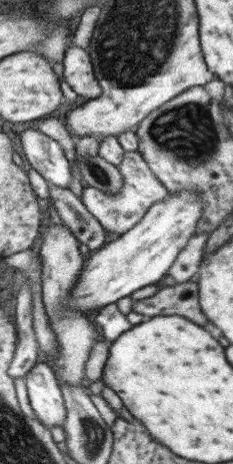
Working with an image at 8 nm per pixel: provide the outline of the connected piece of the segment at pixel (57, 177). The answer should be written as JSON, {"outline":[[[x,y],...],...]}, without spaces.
{"outline":[[[32,128],[20,132],[19,138],[22,155],[30,167],[47,183],[66,188],[72,179],[71,168],[58,142]]]}

